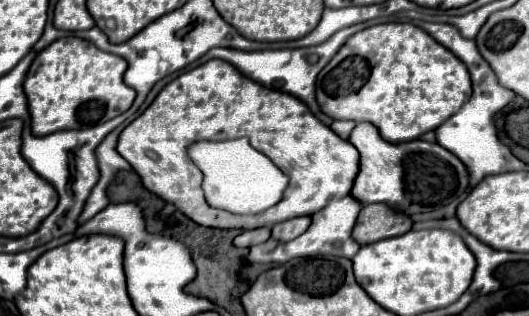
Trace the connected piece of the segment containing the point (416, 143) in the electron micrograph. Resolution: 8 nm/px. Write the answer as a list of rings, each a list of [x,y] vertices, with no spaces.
[[[359,122],[349,142],[359,150],[361,154],[361,168],[355,178],[351,196],[363,204],[373,202],[385,202],[395,210],[405,212],[409,204],[423,204],[423,206],[435,206],[449,198],[455,198],[463,194],[469,186],[469,172],[465,164],[439,146],[437,142],[423,142],[423,140],[411,140],[401,144],[391,144],[383,140],[377,132],[377,128],[369,122]]]

